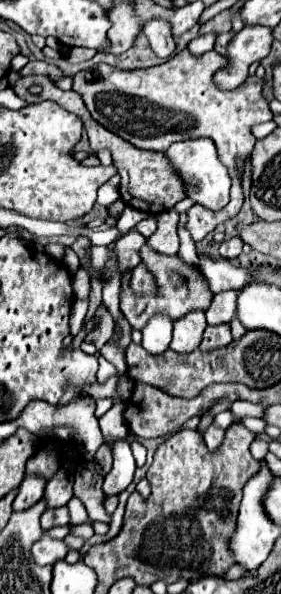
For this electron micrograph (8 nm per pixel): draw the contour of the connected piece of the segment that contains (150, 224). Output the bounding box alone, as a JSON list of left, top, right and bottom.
[130,215,157,237]

